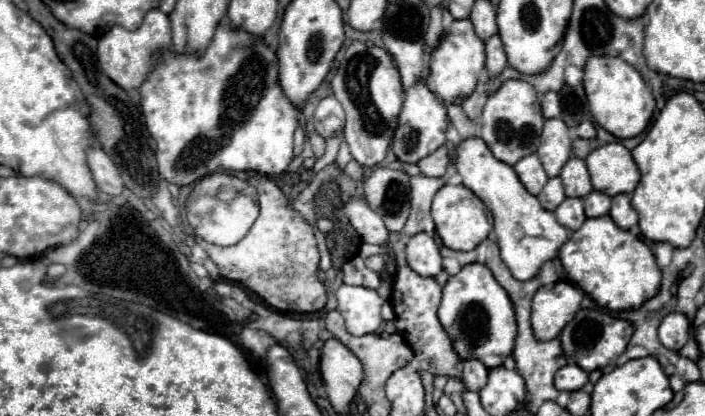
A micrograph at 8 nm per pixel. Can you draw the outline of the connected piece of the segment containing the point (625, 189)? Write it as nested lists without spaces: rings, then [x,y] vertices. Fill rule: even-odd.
[[[619,142],[599,146],[585,162],[593,188],[607,196],[631,194],[641,178],[631,152]]]

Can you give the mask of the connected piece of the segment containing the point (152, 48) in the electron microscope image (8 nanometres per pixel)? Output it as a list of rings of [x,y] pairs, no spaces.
[[[155,8],[155,10],[147,12],[143,24],[137,30],[129,32],[129,30],[121,28],[121,26],[113,26],[99,38],[99,46],[97,46],[99,66],[123,90],[135,90],[135,88],[139,88],[143,84],[145,76],[155,68],[155,64],[151,60],[153,52],[163,50],[169,44],[171,44],[171,22],[169,22],[169,16],[165,12],[161,12],[159,8]]]

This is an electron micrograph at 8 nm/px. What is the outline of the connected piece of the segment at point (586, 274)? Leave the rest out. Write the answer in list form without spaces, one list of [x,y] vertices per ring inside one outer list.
[[[599,216],[595,220],[587,218],[559,248],[559,260],[567,278],[587,292],[599,306],[609,310],[639,308],[645,300],[655,296],[661,284],[661,270],[649,246],[629,230],[619,228],[611,216]]]

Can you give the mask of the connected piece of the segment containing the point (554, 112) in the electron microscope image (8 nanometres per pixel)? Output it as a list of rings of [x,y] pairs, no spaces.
[[[545,92],[541,98],[541,108],[545,118],[557,118],[561,114],[561,102],[557,92]]]

